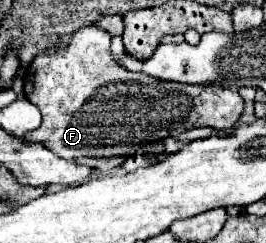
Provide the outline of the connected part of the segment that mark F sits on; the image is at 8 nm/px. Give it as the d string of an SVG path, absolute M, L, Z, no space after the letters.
M83 27L71 33L71 41L65 47L55 43L33 59L25 73L25 97L39 107L43 123L39 129L25 133L23 141L41 143L67 161L89 165L99 171L109 171L119 167L129 155L151 141L177 137L179 133L193 127L231 129L237 125L237 119L245 105L237 91L225 89L221 85L167 83L143 73L129 73L113 61L109 45L111 35L107 31L97 27Z

